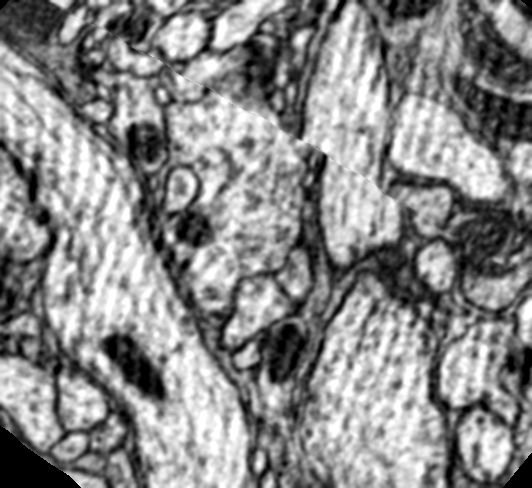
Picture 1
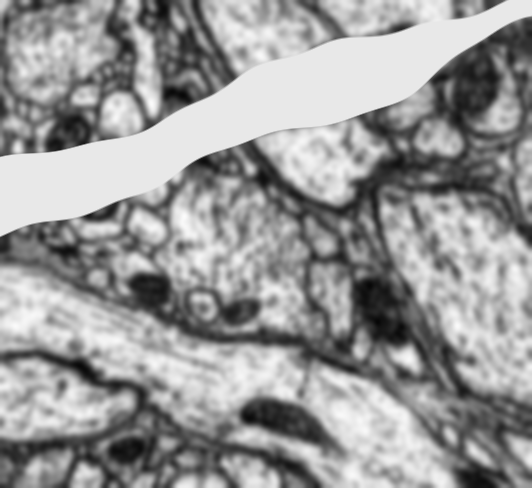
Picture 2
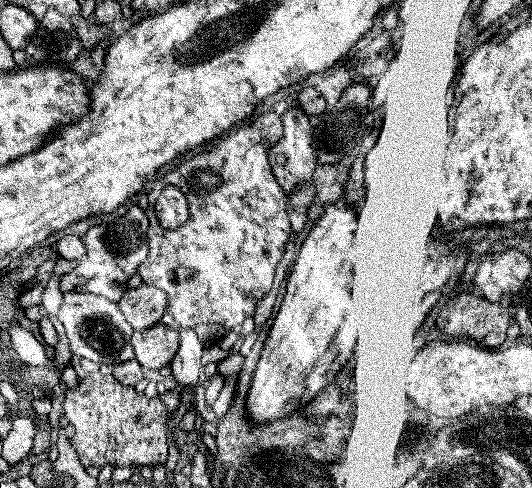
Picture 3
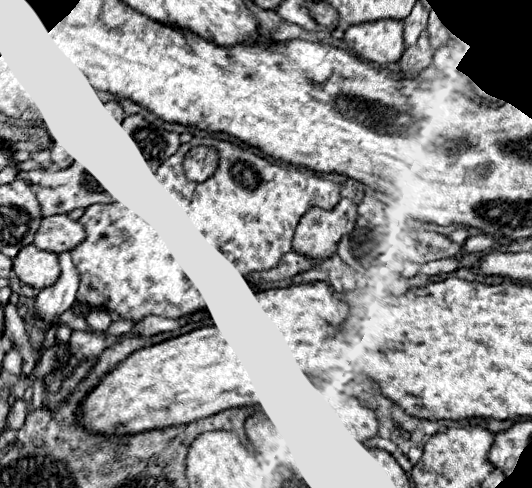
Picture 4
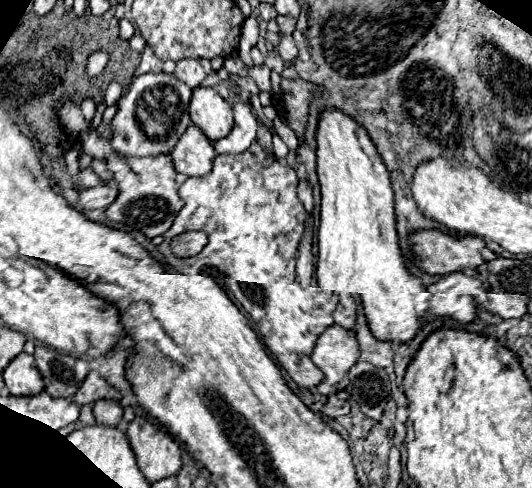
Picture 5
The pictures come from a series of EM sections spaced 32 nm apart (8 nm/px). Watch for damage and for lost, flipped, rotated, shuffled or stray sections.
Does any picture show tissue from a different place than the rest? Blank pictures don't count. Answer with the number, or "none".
none

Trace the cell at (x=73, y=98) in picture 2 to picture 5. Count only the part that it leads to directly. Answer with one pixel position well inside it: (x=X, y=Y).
(x=191, y=73)

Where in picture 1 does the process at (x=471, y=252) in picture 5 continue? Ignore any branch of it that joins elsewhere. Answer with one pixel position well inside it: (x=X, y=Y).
(x=430, y=207)

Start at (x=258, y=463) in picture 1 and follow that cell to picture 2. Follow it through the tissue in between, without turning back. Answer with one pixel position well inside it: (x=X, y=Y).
(x=450, y=434)

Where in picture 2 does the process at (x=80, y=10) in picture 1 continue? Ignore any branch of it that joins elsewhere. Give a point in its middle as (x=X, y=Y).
(x=18, y=145)

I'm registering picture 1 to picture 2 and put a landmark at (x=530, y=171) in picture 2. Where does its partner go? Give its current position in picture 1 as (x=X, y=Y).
(x=471, y=345)

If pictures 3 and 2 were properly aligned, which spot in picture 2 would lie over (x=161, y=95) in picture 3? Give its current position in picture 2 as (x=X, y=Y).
(x=223, y=384)

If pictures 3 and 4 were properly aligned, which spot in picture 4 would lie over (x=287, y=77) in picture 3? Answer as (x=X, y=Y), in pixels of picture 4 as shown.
(x=373, y=179)

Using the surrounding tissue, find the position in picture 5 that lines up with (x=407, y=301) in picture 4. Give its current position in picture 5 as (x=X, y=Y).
(x=414, y=411)

